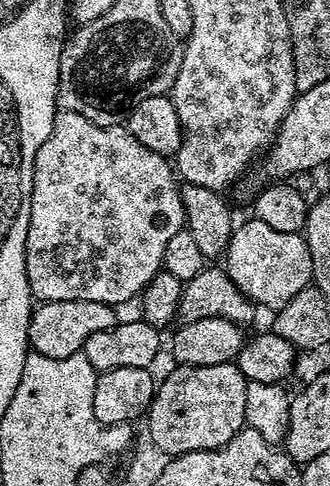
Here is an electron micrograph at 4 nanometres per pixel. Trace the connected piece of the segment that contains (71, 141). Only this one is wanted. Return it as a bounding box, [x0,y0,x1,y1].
[26,109,186,307]

